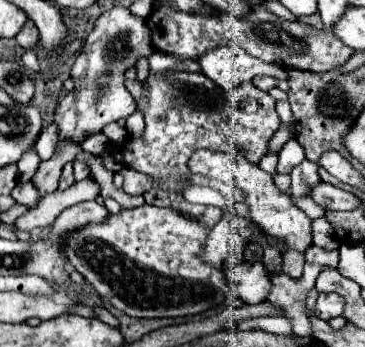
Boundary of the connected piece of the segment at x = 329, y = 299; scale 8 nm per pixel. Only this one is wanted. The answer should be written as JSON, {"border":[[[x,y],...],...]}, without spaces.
{"border":[[[318,293],[318,301],[314,305],[314,315],[328,321],[332,317],[338,317],[344,309],[344,297],[338,293]]]}

